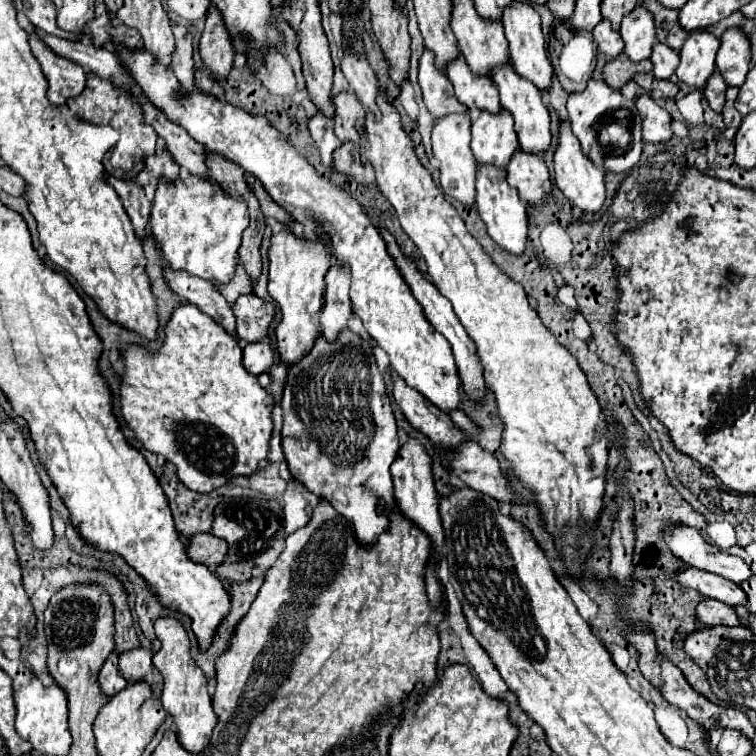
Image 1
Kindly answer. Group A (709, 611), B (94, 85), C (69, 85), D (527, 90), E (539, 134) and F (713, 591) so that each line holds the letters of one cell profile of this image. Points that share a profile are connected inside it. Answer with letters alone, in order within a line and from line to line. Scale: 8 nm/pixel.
A
B
C
D E
F

